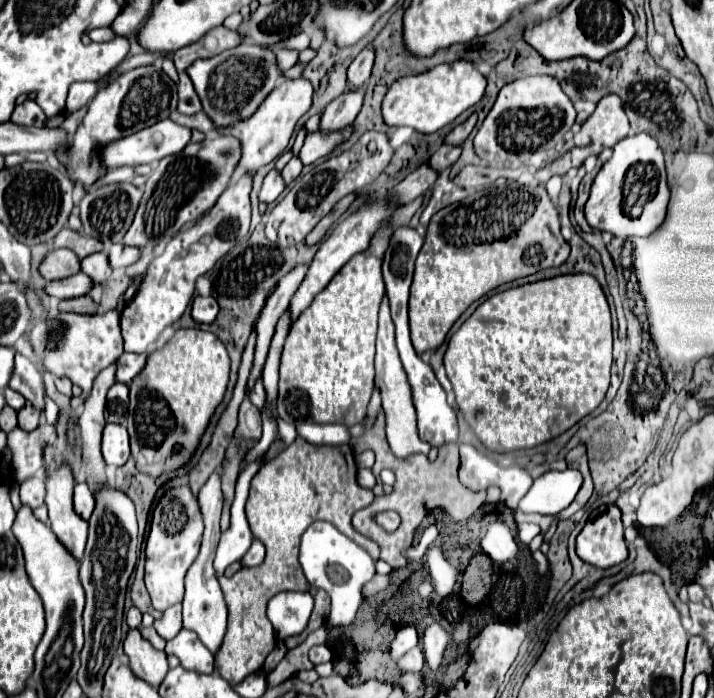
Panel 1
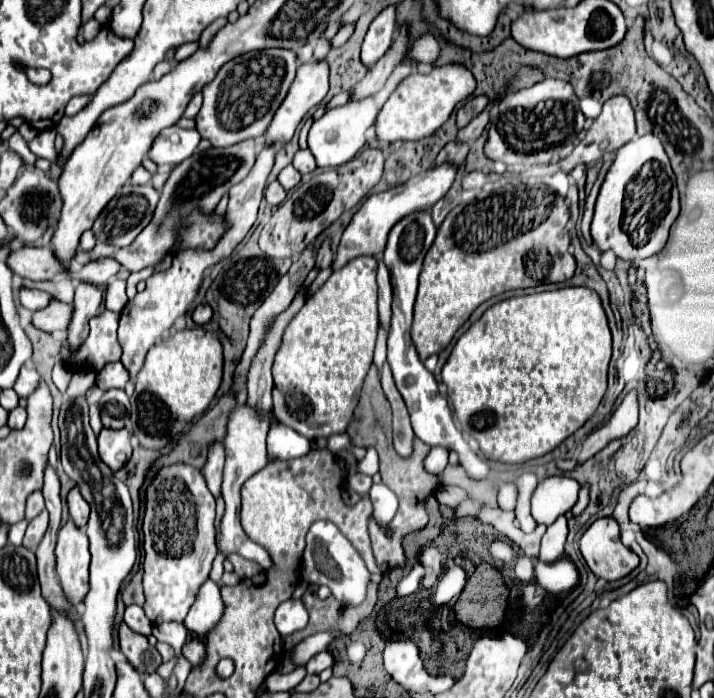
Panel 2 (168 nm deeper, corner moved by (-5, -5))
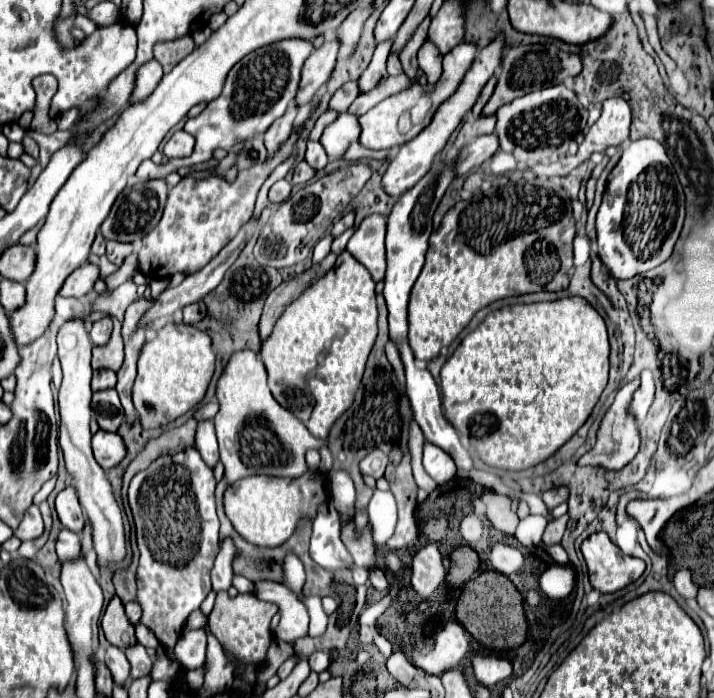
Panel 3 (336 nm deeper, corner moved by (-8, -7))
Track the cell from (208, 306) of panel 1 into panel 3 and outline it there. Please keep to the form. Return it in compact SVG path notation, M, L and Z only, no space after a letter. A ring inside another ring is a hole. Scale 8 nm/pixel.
M192 303L188 307L184 307L184 323L192 325L192 323L198 323L206 313L206 307L202 303Z

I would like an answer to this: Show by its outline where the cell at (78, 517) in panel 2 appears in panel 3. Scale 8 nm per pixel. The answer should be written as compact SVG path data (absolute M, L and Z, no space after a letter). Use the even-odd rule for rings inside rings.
M66 487L64 491L58 493L58 497L56 497L56 513L58 513L60 523L66 529L70 529L74 533L82 531L82 527L84 527L84 511L80 507L80 501L76 497L74 487Z

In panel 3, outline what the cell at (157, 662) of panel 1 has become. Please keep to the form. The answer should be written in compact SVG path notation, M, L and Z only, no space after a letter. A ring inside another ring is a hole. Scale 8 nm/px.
M116 595L110 599L110 603L106 607L106 613L102 617L102 631L104 631L106 639L114 647L126 649L126 647L130 647L130 645L136 643L134 625L124 615L124 605L122 605L120 597L116 597Z

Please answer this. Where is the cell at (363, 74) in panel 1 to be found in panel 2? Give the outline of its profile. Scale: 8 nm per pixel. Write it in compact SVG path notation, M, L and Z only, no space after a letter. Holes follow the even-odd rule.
M387 7L373 19L365 35L363 49L361 49L361 61L367 67L377 63L387 53L387 49L393 43L393 31L395 31L395 7Z

